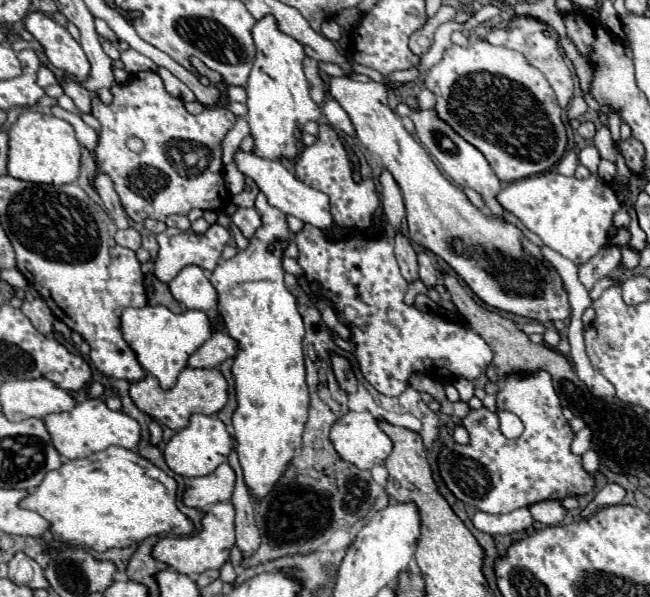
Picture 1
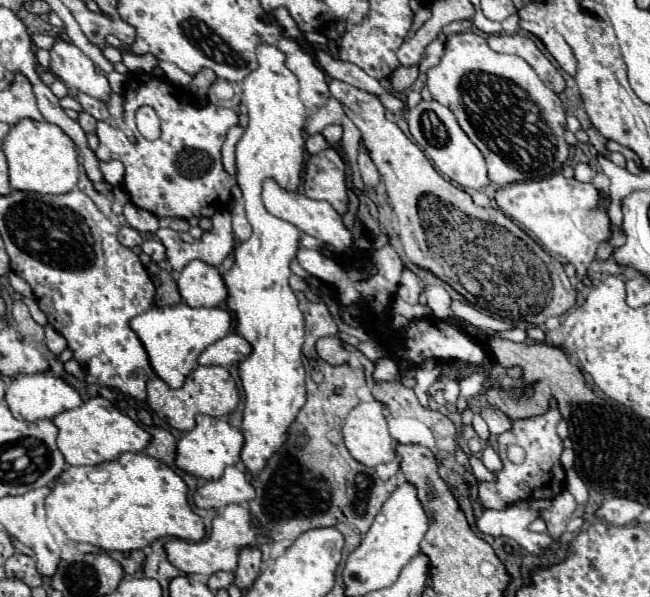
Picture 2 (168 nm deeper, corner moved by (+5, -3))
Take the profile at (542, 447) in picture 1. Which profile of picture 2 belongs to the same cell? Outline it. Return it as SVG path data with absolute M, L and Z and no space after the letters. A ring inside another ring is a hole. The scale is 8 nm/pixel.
M551 404L551 412L547 412L547 416L517 420L517 422L513 422L511 432L505 432L499 436L499 456L503 460L503 470L497 472L497 482L479 482L477 484L479 500L485 508L499 510L499 508L507 508L507 506L515 504L517 500L537 500L537 498L551 500L559 492L563 492L565 472L559 462L559 456L563 452L563 442L555 432L559 420L561 420L561 414L555 408L555 404ZM511 444L517 444L527 452L525 462L519 466L509 462L509 458L507 458L507 448Z

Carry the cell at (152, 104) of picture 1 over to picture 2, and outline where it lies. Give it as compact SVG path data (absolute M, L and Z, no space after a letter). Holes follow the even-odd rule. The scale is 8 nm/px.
M137 74L125 92L125 124L117 126L115 120L97 122L99 160L121 160L125 164L125 190L129 192L135 206L149 210L157 218L179 216L179 218L211 218L215 212L227 208L227 196L231 200L231 188L235 178L225 172L221 164L221 146L225 134L235 126L237 112L231 108L217 108L207 104L197 108L191 104L191 96L151 74ZM139 106L151 106L161 118L161 136L153 142L143 140L135 128L135 110ZM125 130L135 134L135 144L129 142Z

